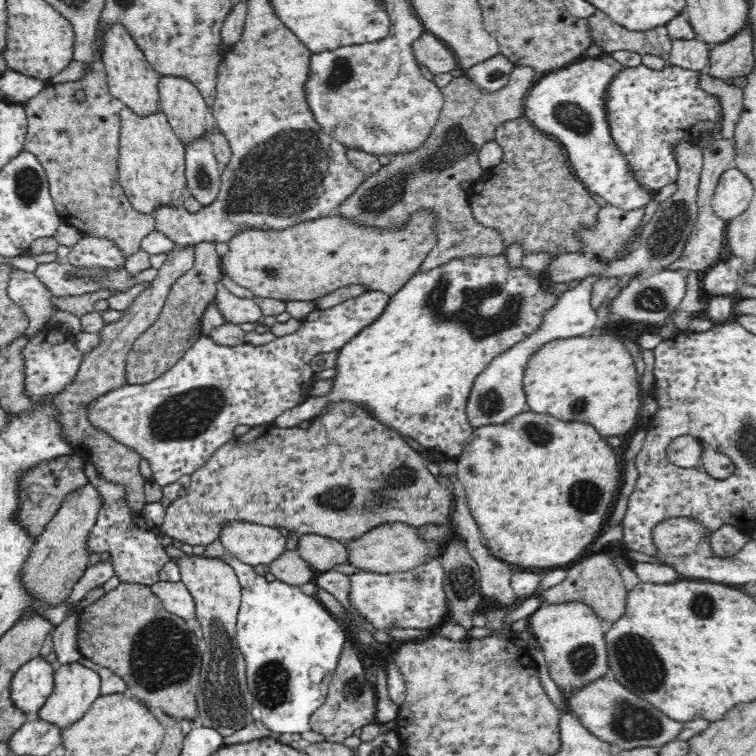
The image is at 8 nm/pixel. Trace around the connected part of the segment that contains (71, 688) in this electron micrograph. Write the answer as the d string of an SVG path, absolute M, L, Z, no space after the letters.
M83 660L73 661L70 664L56 664L54 672L55 686L52 695L47 699L46 704L40 708L38 715L47 720L50 724L56 724L61 729L65 729L76 720L81 719L86 711L91 707L98 696L101 696L102 678L97 670L91 668L91 664Z

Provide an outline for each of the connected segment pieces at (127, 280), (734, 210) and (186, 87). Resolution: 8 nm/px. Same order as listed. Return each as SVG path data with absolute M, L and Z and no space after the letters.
M54 262L50 264L38 264L38 268L34 274L44 283L46 288L52 291L54 296L78 296L79 294L86 294L86 292L98 292L98 290L108 290L110 294L120 294L120 292L128 292L130 288L138 286L138 284L148 284L154 278L154 269L152 267L146 268L138 273L130 273L124 265L119 267L78 267L68 263Z
M732 165L720 175L711 206L720 219L728 222L743 214L754 196L755 191L748 176Z
M162 76L159 95L160 111L167 116L179 141L185 147L198 142L209 130L206 127L209 106L196 85L183 78Z

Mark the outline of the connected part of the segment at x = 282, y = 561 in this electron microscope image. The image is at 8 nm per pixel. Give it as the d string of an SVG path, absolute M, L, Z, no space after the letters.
M286 550L280 558L269 564L269 572L280 582L301 587L314 582L316 572L311 564L304 560L297 551Z

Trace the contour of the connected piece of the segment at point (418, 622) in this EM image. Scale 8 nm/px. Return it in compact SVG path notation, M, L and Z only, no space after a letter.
M440 559L430 560L408 572L380 574L363 570L349 577L350 599L360 615L370 619L373 628L382 631L394 627L436 630L444 622L442 616L447 614L447 596Z

